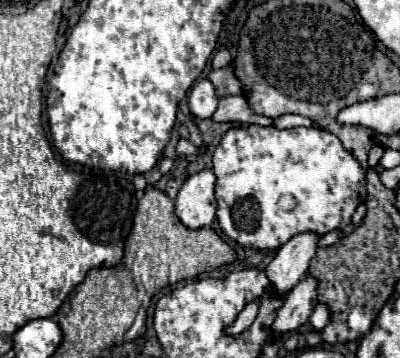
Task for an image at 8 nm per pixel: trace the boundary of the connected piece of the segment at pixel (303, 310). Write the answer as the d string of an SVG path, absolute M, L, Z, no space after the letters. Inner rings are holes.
M306 275L284 299L284 305L272 325L274 333L288 333L304 325L318 301L318 279Z

